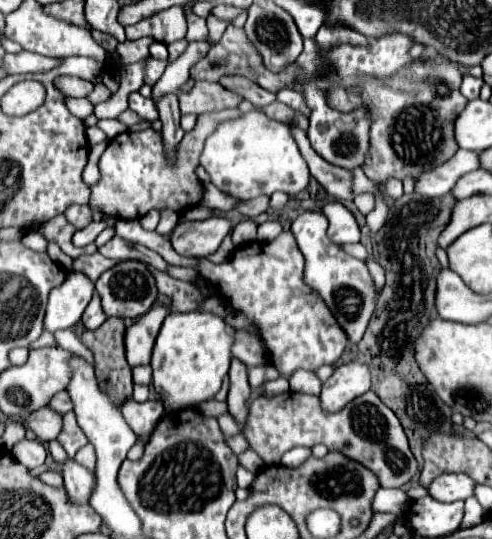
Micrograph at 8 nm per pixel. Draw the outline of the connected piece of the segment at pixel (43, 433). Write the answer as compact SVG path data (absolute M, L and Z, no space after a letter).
M50 407L34 411L26 421L26 427L30 427L40 441L52 441L62 433L62 415Z

